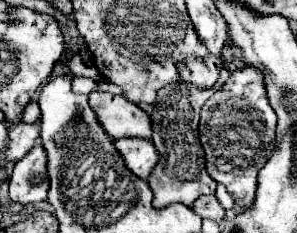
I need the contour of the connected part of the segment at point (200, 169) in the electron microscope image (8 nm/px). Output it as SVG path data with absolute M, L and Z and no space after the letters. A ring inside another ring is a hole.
M178 82L178 84L168 84L166 88L158 90L158 100L156 100L156 110L150 114L152 118L152 128L154 136L152 142L158 150L158 164L152 170L148 184L154 192L152 204L156 208L180 202L186 206L192 206L196 198L204 194L214 194L216 182L208 176L206 164L204 164L204 152L198 140L198 120L200 120L200 108L202 104L220 88L220 82L210 88L210 90L198 90L190 84Z

